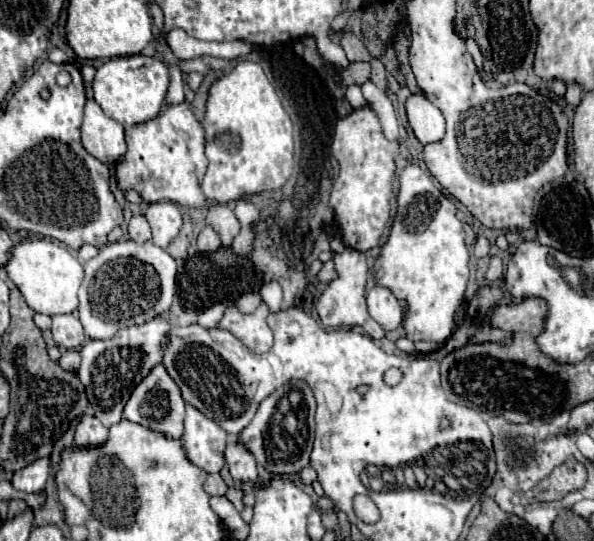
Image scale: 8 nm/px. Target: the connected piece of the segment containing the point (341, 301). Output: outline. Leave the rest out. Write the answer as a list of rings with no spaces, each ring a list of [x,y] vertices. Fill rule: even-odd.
[[[347,247],[343,253],[333,253],[333,263],[335,263],[337,277],[327,285],[327,289],[321,293],[321,297],[317,299],[317,305],[315,305],[323,325],[327,325],[327,327],[359,325],[373,339],[385,337],[383,327],[379,327],[379,323],[375,323],[375,319],[371,319],[367,305],[365,305],[365,283],[367,283],[367,273],[369,273],[367,263],[365,263],[365,255],[361,251]]]

